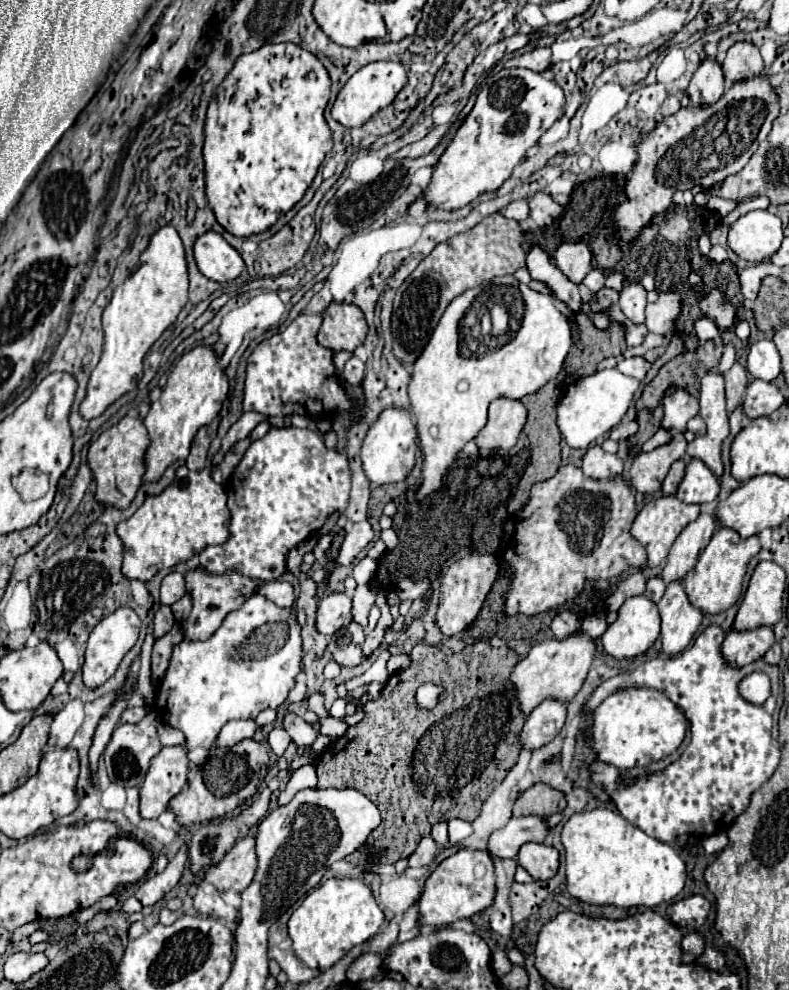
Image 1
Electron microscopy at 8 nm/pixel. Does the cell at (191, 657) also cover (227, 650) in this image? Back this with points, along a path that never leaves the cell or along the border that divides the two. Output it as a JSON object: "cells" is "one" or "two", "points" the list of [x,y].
{"cells":"one","points":[[210,661]]}

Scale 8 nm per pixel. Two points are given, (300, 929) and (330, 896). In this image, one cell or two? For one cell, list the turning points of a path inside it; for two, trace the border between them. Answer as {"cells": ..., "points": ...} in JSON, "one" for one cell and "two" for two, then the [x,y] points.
{"cells":"one","points":[[328,907]]}

